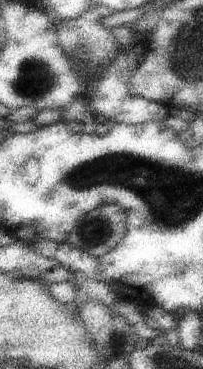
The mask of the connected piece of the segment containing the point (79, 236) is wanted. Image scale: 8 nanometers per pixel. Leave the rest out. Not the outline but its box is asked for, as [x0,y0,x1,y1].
[67,204,126,258]

